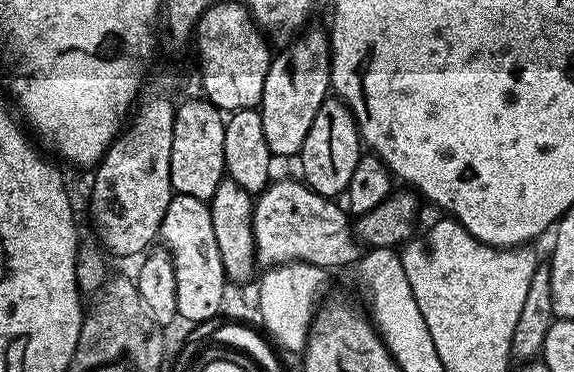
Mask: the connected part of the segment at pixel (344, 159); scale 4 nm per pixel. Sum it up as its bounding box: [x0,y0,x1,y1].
[300,95,364,199]

